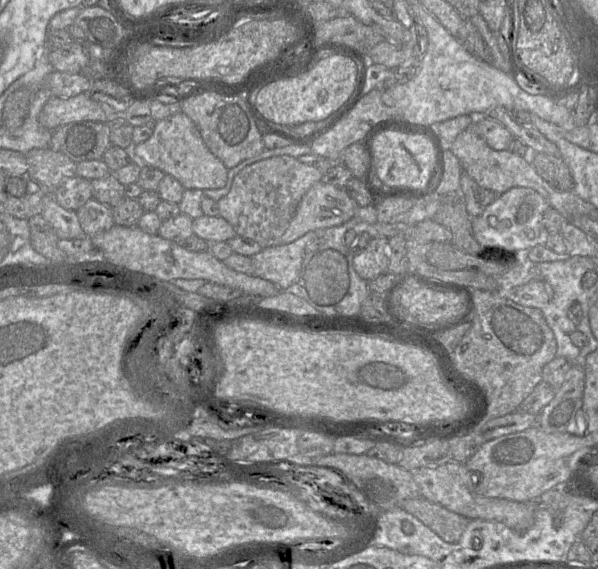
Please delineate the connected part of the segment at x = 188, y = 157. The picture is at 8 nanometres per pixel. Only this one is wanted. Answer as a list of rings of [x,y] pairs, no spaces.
[[[182,111],[154,122],[152,136],[137,144],[135,152],[142,165],[173,176],[185,189],[220,189],[228,180],[228,168],[209,150],[196,125]]]

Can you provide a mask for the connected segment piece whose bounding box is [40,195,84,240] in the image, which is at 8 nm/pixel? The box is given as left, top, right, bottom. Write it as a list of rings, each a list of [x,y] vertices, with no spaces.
[[[46,195],[40,215],[53,227],[59,239],[72,240],[84,235],[76,211],[61,207],[52,195]]]

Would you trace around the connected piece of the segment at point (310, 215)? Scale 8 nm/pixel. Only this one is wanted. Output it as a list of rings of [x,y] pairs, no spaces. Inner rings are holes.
[[[317,182],[302,197],[281,244],[291,243],[309,231],[344,224],[354,217],[358,207],[345,187]]]

